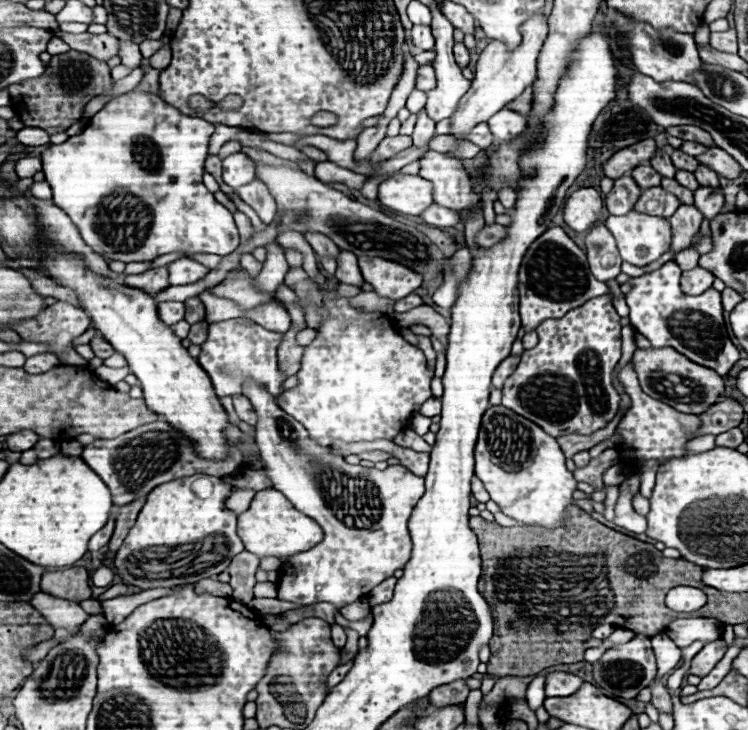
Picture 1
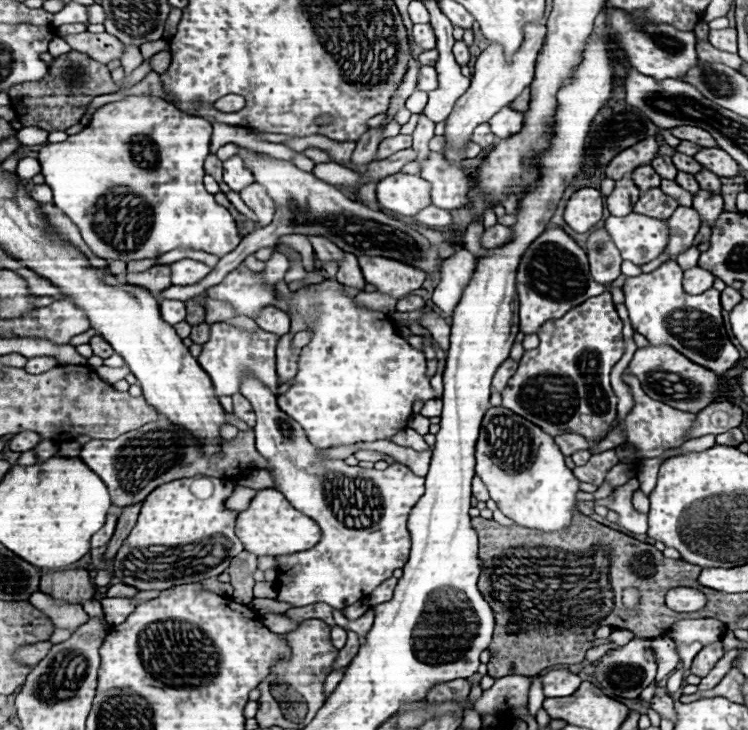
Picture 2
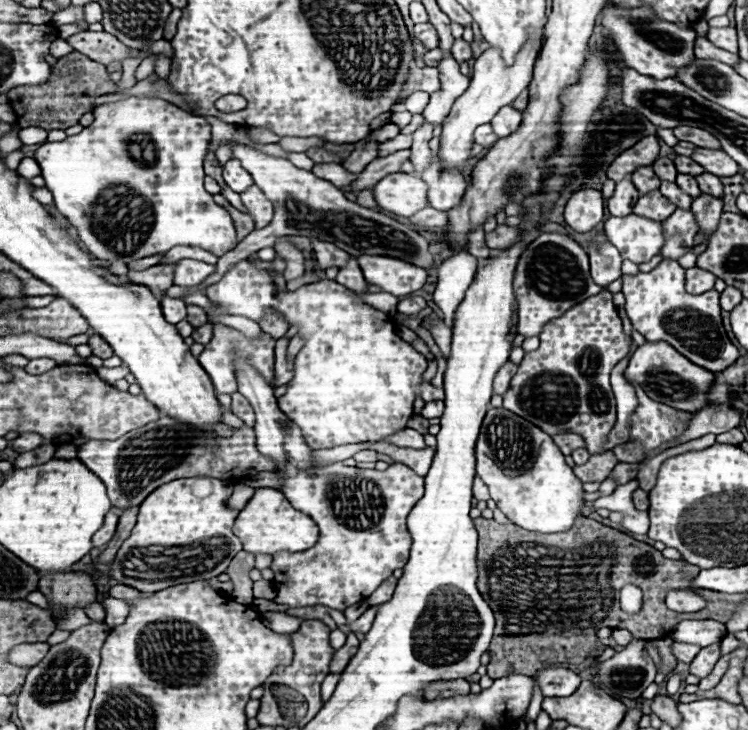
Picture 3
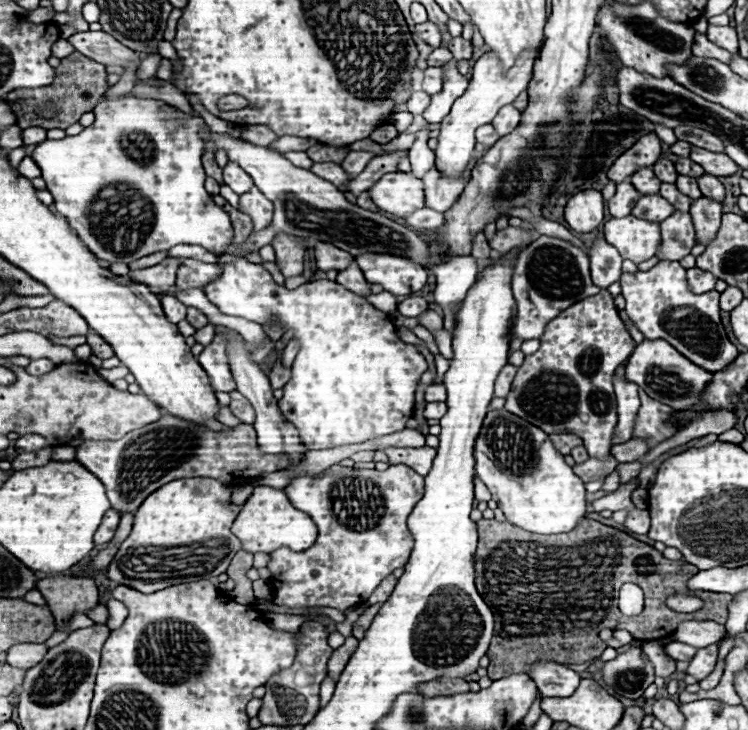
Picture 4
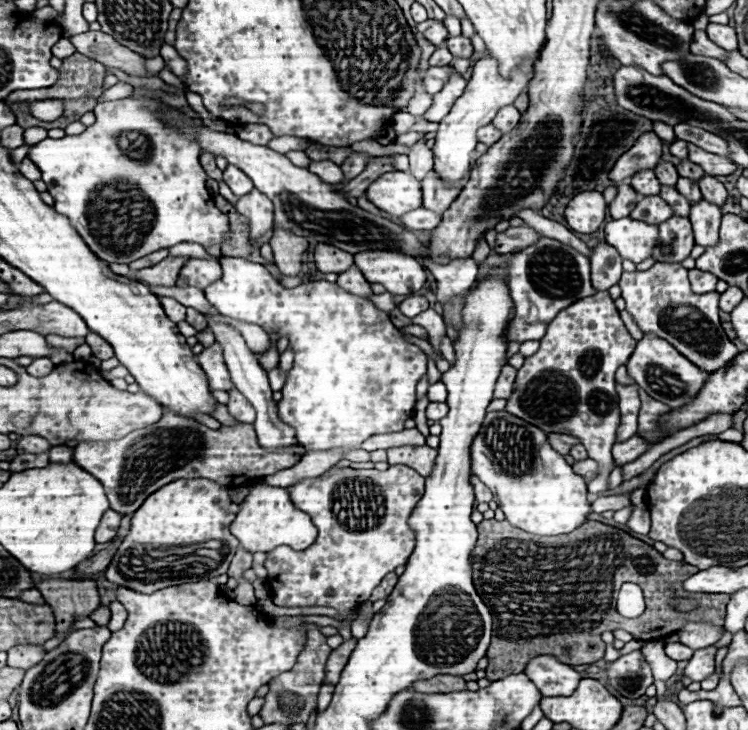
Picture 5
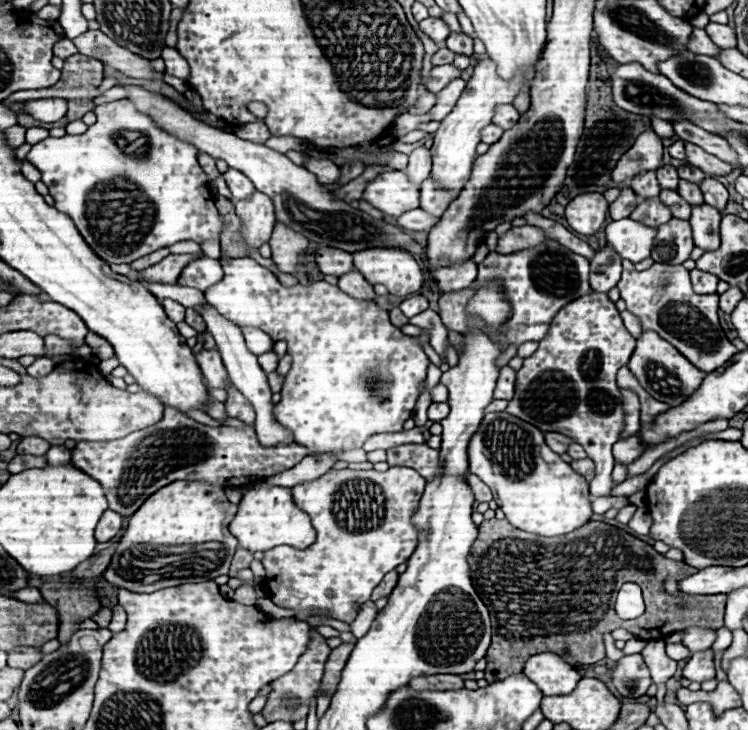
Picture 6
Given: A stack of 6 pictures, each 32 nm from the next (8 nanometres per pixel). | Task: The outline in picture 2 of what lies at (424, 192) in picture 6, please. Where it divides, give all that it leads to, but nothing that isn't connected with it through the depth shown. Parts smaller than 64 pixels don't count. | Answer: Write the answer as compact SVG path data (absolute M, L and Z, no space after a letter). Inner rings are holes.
M432 152L424 162L420 176L430 182L432 206L454 210L468 202L470 182L458 164L450 164L440 154Z

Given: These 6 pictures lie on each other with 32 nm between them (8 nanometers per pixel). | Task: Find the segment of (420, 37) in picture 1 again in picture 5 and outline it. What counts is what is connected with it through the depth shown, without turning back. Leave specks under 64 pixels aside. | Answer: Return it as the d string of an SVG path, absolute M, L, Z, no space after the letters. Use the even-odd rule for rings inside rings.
M424 20L418 24L418 30L436 46L442 46L442 42L448 38L448 28L438 20Z

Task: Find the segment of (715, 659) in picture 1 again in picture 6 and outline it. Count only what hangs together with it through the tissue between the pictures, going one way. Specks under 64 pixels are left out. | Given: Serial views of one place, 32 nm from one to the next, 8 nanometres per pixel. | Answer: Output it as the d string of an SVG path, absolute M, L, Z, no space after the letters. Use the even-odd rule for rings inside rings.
M712 650L692 654L692 658L686 662L686 666L682 670L682 676L688 678L688 680L692 680L692 682L712 680L716 676L714 660L712 660Z

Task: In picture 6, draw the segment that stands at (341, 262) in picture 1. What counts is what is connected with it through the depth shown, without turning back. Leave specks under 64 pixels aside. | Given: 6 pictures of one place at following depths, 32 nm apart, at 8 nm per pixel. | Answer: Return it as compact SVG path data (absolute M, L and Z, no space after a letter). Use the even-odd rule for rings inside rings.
M354 270L338 278L338 288L340 288L342 292L346 292L348 296L358 298L358 300L374 300L374 298L376 298L376 292L374 292L372 284L368 284L368 282L360 276L360 272L354 272Z

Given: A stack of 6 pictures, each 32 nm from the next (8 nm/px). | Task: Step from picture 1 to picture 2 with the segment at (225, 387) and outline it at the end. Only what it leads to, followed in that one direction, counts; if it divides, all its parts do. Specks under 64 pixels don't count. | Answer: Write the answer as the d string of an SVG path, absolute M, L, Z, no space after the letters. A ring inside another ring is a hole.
M216 322L210 328L210 340L204 344L204 350L198 356L198 362L208 372L208 376L212 378L212 384L214 384L218 396L232 396L232 394L240 392L240 378L244 374L244 368L254 372L254 376L264 380L264 384L272 392L276 392L276 388L278 388L276 354L274 354L276 344L278 344L278 336L264 332L260 328L258 328L258 332L248 334L240 328L226 324L226 322Z

